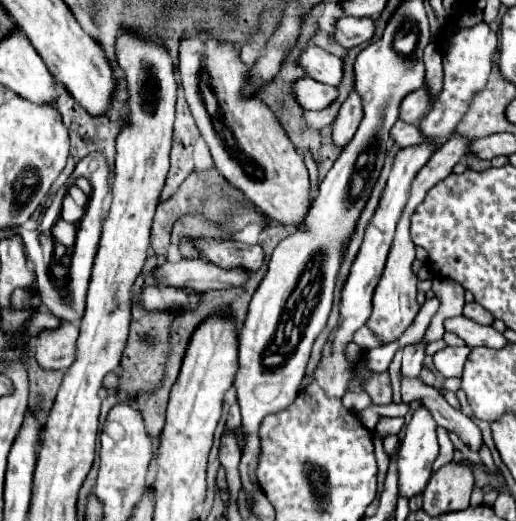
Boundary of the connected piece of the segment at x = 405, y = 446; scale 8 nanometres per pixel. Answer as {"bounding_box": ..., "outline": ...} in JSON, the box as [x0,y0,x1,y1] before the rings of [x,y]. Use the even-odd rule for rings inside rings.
{"bounding_box":[398,405,438,497],"outline":[[[420,405],[414,413],[408,425],[404,425],[404,443],[400,447],[400,457],[398,457],[398,473],[400,473],[400,495],[412,497],[416,493],[422,493],[430,475],[432,475],[432,463],[438,457],[438,439],[436,439],[436,421],[432,413]]]}

